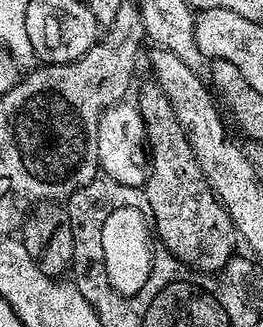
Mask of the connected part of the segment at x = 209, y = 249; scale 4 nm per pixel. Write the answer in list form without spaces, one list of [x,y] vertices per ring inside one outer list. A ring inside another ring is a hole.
[[[149,82],[140,92],[138,99],[140,117],[144,119],[144,134],[146,147],[150,153],[150,171],[148,181],[143,184],[145,201],[147,207],[152,207],[150,220],[154,225],[154,236],[165,248],[170,250],[174,258],[178,258],[186,266],[197,268],[199,272],[215,274],[225,268],[237,255],[236,244],[238,245],[238,233],[230,214],[224,209],[223,202],[218,199],[216,192],[208,185],[208,179],[202,174],[198,166],[198,158],[183,133],[182,126],[178,124],[178,118],[167,100],[166,94]]]

